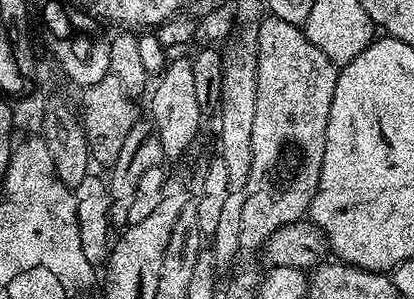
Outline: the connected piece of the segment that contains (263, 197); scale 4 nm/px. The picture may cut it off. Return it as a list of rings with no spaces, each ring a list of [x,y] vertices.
[[[265,16],[256,23],[257,40],[255,39],[255,47],[257,49],[257,82],[258,96],[256,97],[255,124],[252,125],[251,133],[251,172],[250,179],[247,180],[247,198],[244,201],[242,232],[239,233],[241,241],[241,250],[257,250],[268,243],[269,238],[275,232],[279,232],[279,228],[283,228],[292,222],[300,222],[309,213],[309,206],[313,203],[315,192],[319,188],[319,172],[323,168],[323,152],[325,151],[325,137],[327,136],[327,120],[331,112],[331,100],[335,96],[335,84],[339,73],[338,67],[333,65],[327,56],[323,56],[323,52],[319,52],[319,48],[315,48],[315,44],[311,44],[311,40],[307,40],[304,29],[295,24],[287,24],[287,20],[279,20],[272,16]]]

